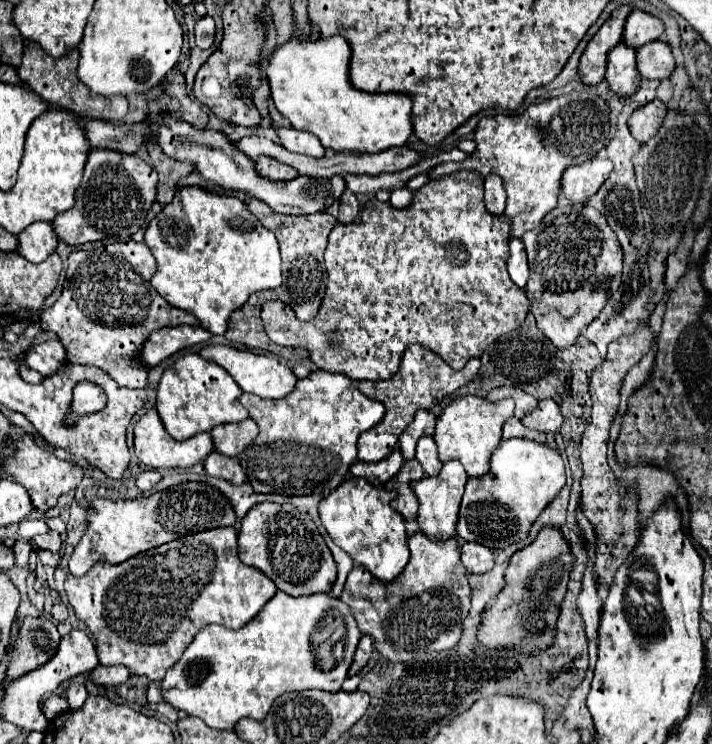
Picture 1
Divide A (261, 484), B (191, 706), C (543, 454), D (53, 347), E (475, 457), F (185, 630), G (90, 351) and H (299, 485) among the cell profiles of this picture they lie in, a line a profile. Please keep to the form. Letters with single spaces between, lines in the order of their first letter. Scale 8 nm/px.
A H
B
C
D
E
F
G

